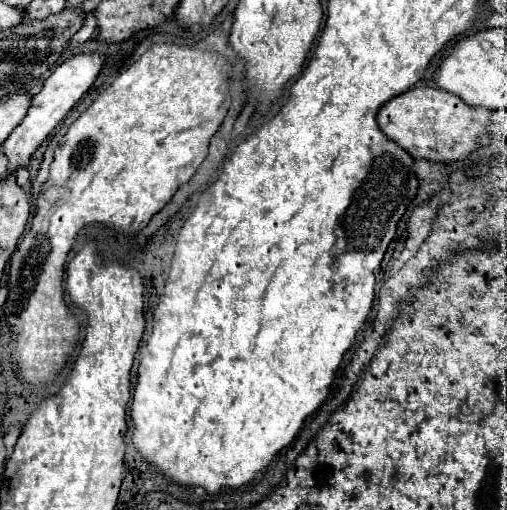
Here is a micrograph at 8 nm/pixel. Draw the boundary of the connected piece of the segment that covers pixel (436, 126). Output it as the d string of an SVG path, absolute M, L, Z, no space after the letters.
M415 86L401 96L395 96L381 106L377 122L387 136L391 136L401 148L405 148L413 158L423 158L431 162L457 162L467 160L481 146L481 138L487 136L487 126L491 124L491 112L467 106L459 96L431 86Z

